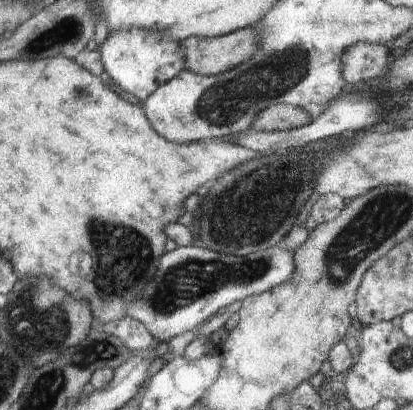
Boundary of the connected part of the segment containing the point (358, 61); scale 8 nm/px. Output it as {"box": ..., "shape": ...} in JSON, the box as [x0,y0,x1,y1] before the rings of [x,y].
{"box":[341,42,391,85],"shape":[[[355,42],[343,50],[341,78],[346,85],[369,82],[387,74],[391,56],[385,44]]]}

